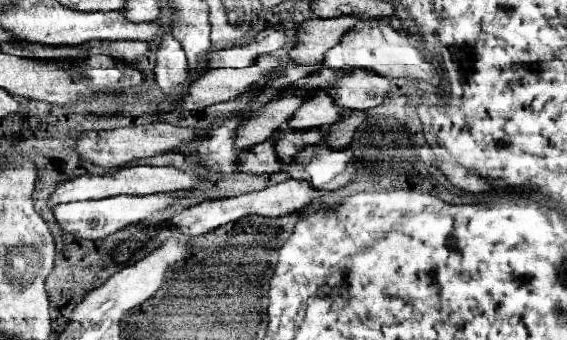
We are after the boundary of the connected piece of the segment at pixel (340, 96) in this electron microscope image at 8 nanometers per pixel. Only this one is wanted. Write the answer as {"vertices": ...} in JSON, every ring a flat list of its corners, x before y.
{"vertices":[[350,70,340,76,336,86,328,86,328,94,336,98,340,108,368,110,382,104,388,96,390,80,370,70]]}

